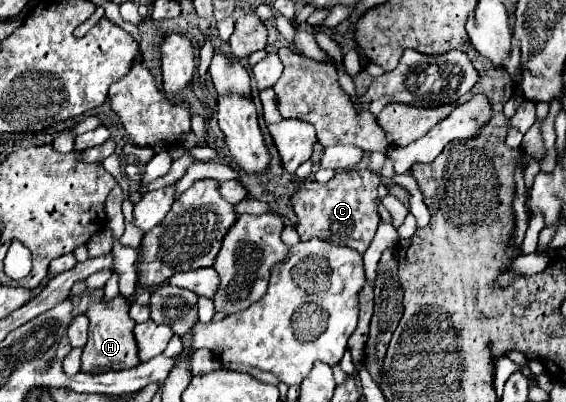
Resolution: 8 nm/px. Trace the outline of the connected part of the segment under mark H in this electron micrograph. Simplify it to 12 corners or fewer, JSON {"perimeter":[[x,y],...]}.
{"perimeter":[[126,297],[88,305],[82,371],[140,363]]}

